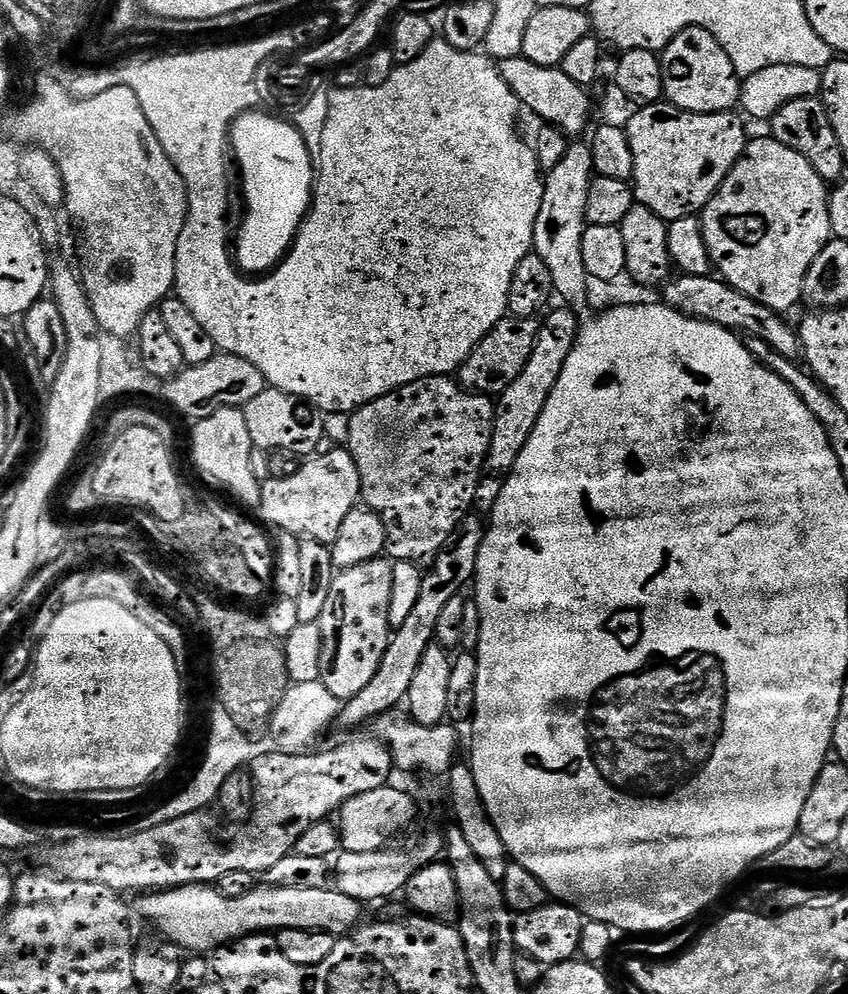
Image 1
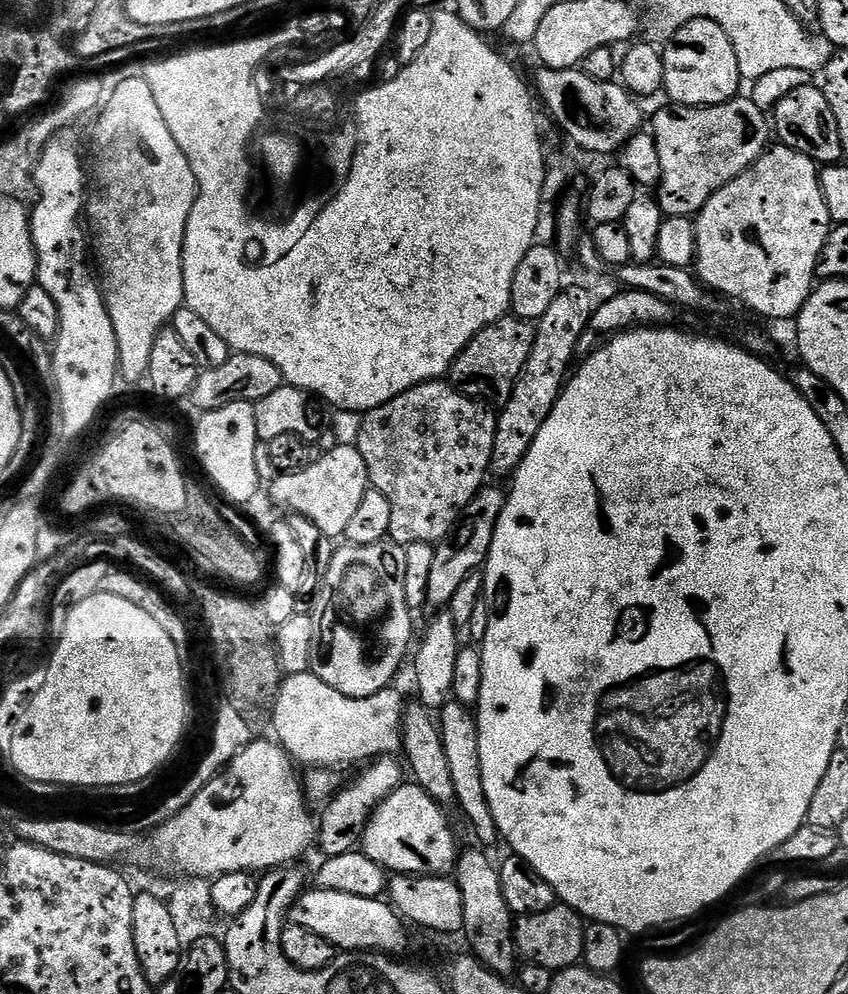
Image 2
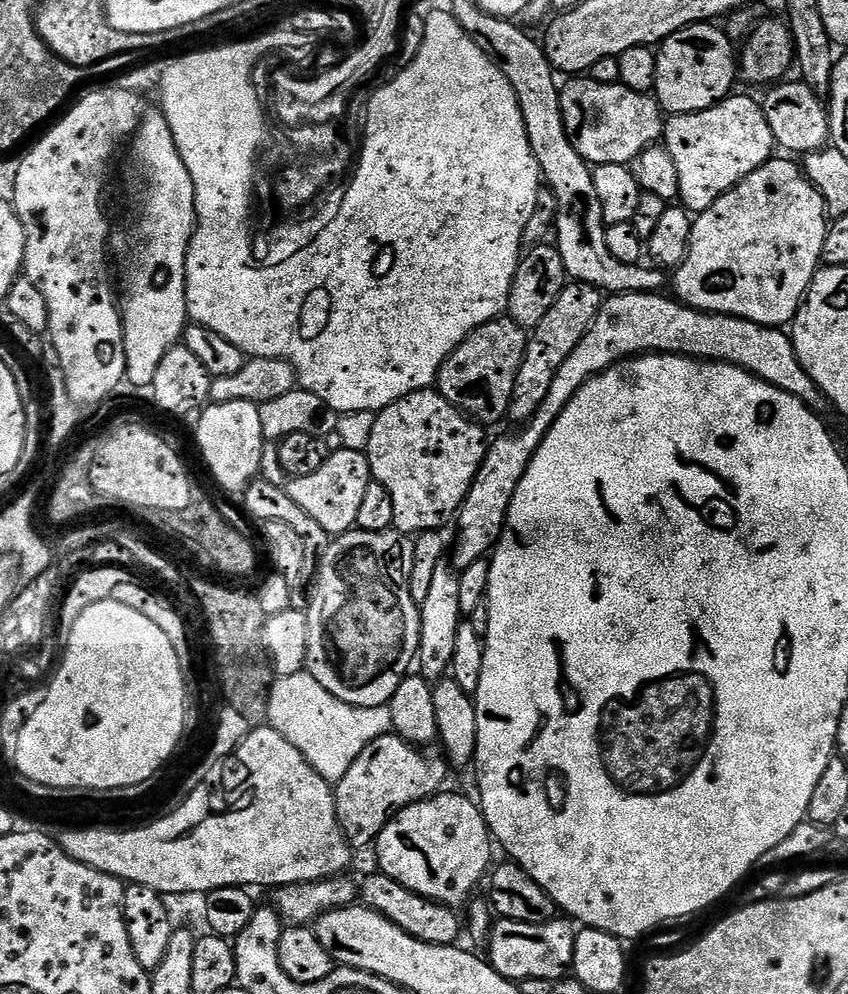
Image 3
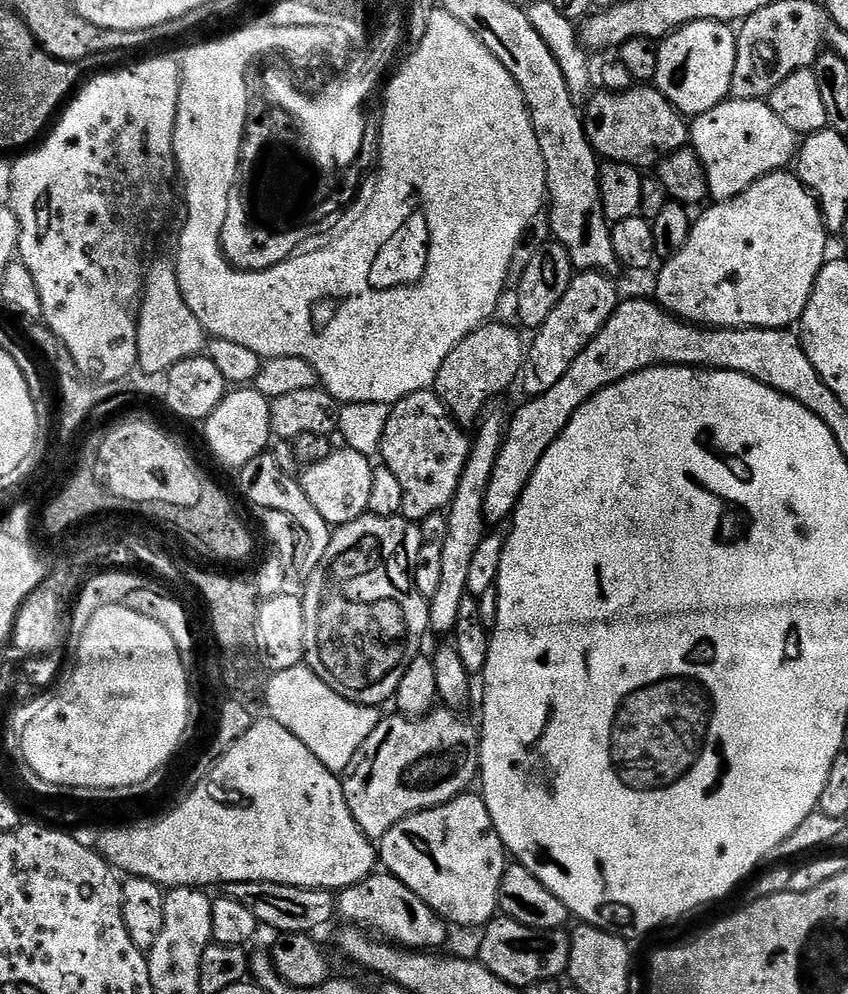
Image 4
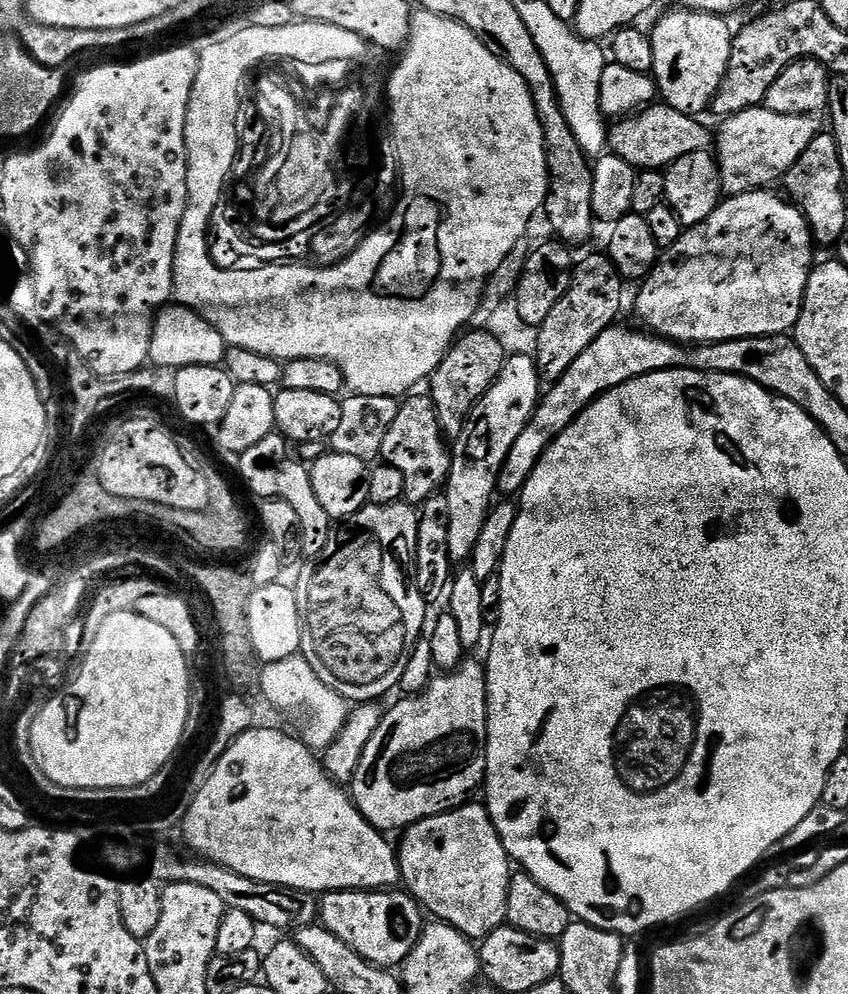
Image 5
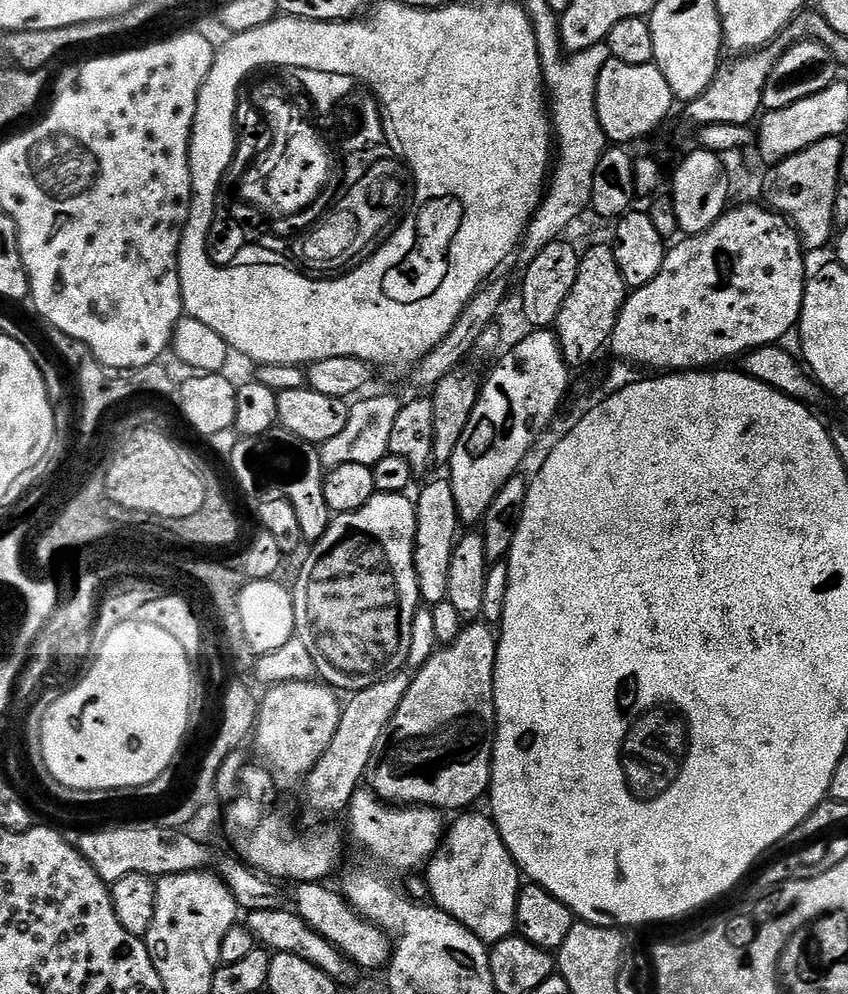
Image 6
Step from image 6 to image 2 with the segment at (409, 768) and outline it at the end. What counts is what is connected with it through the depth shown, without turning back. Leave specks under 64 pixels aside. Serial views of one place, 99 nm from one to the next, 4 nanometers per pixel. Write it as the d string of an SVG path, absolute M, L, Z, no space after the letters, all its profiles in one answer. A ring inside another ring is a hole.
M396 758L373 759L363 769L365 772L349 788L347 785L347 787L335 793L332 799L323 805L322 811L324 813L318 816L318 848L320 844L325 857L346 854L347 852L353 851L361 843L364 831L368 825L368 820L372 817L373 810L395 788L399 788L405 779L405 769L402 767L401 761L399 759L397 760Z

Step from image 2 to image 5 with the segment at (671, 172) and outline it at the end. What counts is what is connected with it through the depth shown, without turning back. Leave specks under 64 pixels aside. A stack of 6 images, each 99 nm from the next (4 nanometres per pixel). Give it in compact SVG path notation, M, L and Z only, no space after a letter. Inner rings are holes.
M766 107L747 108L733 116L723 117L719 121L720 129L714 132L714 155L720 166L720 187L728 196L737 196L743 192L764 190L775 182L783 181L785 174L798 162L798 158L814 142L814 138L821 135L822 128L815 115L791 116L790 114L774 114L774 110Z

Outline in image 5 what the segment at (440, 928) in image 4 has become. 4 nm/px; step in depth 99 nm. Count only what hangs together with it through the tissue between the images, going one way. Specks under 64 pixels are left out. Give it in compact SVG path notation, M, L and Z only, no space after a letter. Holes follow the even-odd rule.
M353 890L326 892L319 897L319 923L334 938L342 938L366 962L379 968L395 969L414 950L424 932L425 913L404 890Z

